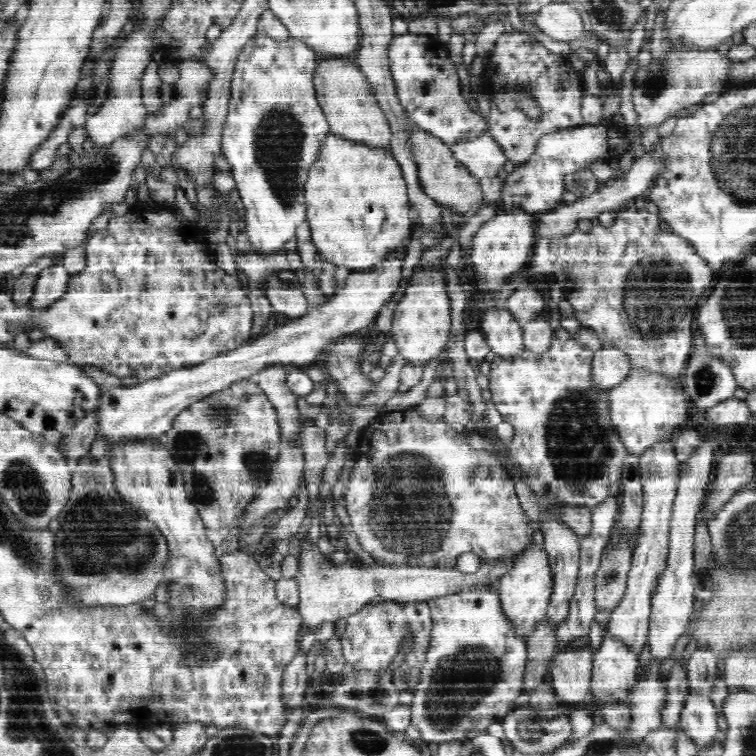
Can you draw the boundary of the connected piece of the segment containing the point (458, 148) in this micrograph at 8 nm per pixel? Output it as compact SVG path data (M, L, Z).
M489 128L476 138L456 140L449 145L452 156L466 166L466 169L478 179L502 176L507 170L504 154L490 136Z

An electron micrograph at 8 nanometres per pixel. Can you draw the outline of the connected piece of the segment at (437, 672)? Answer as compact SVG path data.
M491 587L478 592L462 591L453 595L441 596L438 599L430 599L427 601L431 605L433 629L431 632L431 642L425 656L425 661L420 668L420 682L414 688L414 700L410 704L410 712L412 712L412 726L416 726L422 734L422 738L426 742L452 742L452 740L466 740L466 738L474 738L480 734L486 734L488 726L492 722L498 722L500 716L506 716L514 706L516 706L516 698L522 694L522 670L524 670L524 662L526 662L526 646L524 639L514 637L510 633L510 627L506 623L506 619L502 617L502 609L500 609L500 601L496 594L496 588Z

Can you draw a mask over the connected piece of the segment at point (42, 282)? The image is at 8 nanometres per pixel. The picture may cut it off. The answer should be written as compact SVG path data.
M63 255L51 257L50 264L40 272L31 303L35 306L48 306L58 300L68 286L71 272L63 263Z

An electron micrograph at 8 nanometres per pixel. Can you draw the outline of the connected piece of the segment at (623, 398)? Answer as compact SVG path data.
M631 371L622 384L606 393L610 423L630 456L639 456L670 430L678 431L677 427L689 417L690 404L682 387L662 375Z

